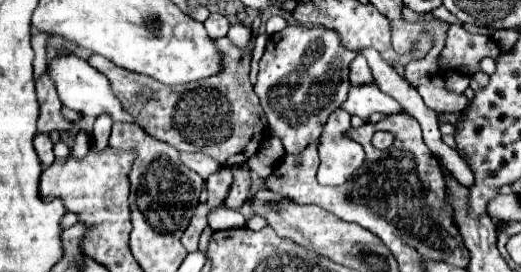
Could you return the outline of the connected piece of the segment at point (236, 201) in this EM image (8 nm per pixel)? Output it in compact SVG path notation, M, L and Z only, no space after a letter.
M237 165L237 167L231 167L231 171L233 171L233 183L231 183L229 193L223 201L223 207L239 209L249 199L249 185L251 185L249 167L247 165Z

